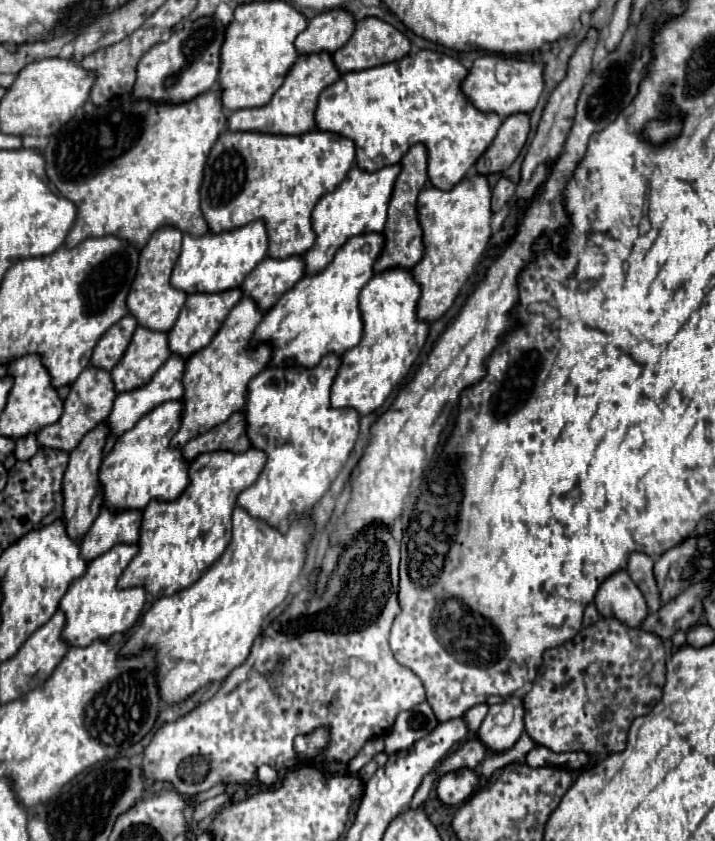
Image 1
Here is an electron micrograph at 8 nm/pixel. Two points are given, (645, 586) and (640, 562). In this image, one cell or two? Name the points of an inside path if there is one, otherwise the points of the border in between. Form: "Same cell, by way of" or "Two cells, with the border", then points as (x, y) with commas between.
Same cell, by way of (647, 574)

